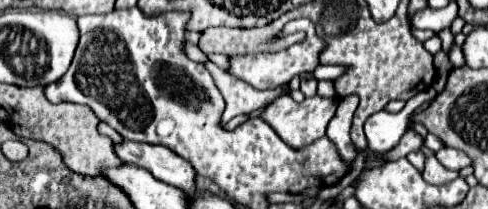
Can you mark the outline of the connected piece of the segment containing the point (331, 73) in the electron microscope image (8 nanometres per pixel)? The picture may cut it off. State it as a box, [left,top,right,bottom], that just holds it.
[313,64,349,80]

